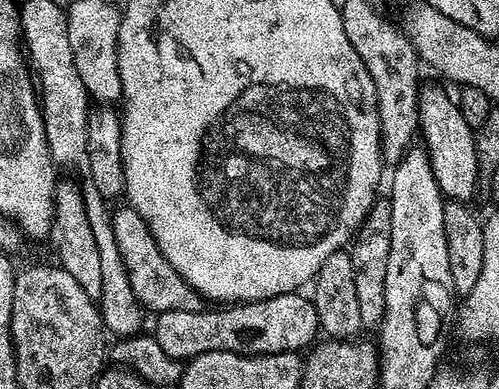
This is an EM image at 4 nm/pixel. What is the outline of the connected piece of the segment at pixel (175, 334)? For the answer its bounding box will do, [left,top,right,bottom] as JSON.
[154,291,321,361]

